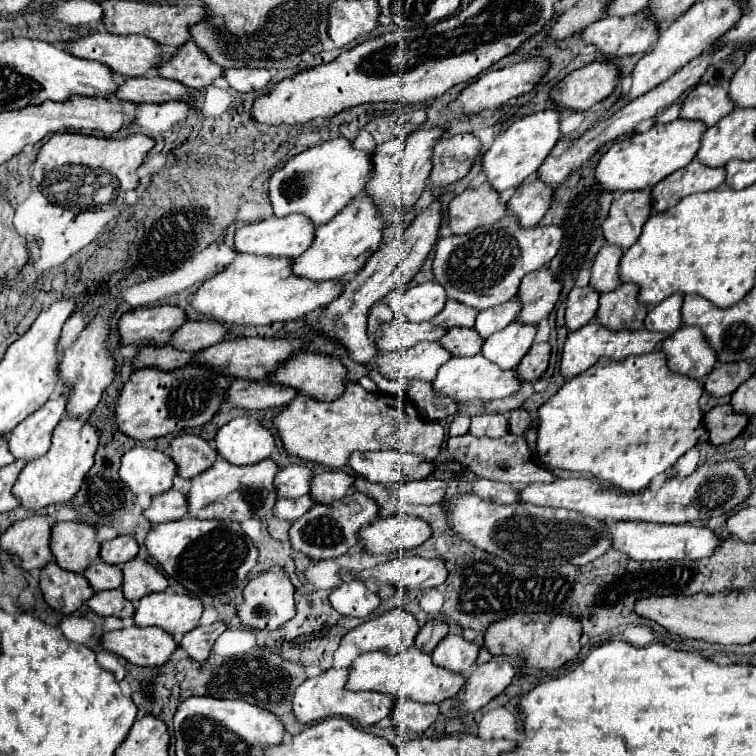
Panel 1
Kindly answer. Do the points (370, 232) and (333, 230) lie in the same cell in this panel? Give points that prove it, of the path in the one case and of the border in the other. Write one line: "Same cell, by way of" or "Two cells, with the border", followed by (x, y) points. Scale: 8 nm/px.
Same cell, by way of (344, 222)

